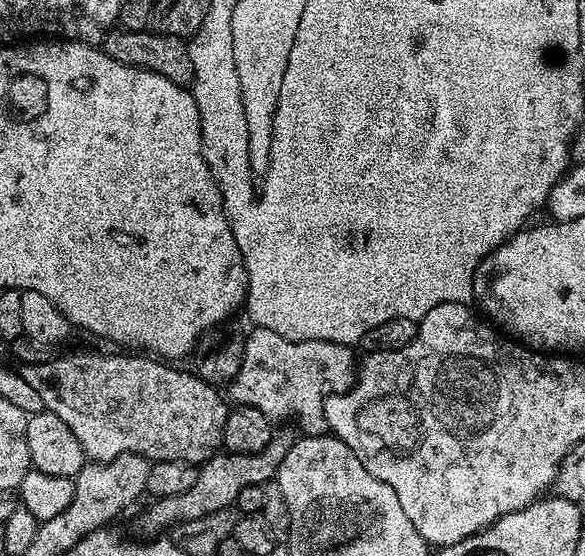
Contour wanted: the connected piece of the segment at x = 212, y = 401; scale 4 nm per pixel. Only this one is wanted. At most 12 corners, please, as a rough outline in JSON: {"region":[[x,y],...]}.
{"region":[[154,356],[18,371],[84,458],[202,463],[229,405]]}

